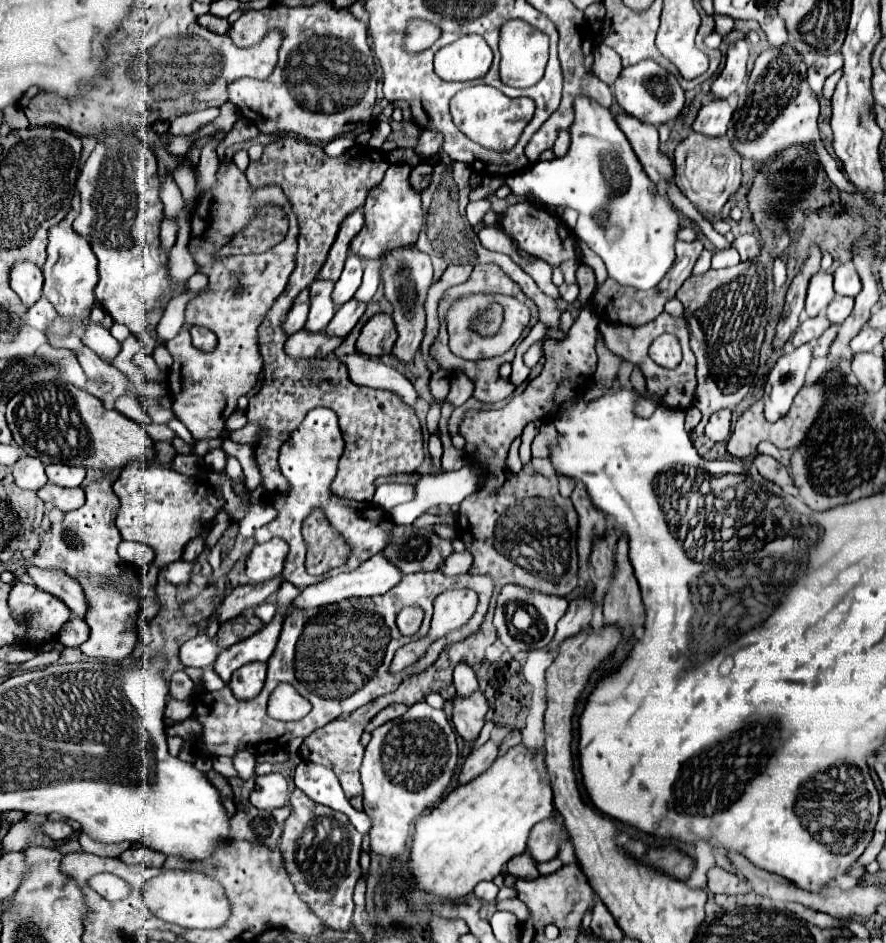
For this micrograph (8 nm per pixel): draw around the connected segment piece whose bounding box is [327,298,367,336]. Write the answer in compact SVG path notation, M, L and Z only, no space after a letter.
M351 298L347 304L339 306L331 324L327 326L327 334L347 336L353 330L353 326L359 322L359 318L363 316L365 308L367 308L367 304L359 304L359 300L355 300L355 298Z

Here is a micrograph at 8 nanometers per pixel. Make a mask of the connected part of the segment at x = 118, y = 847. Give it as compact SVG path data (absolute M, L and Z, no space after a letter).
M87 834L79 836L79 844L81 844L83 852L91 852L91 854L105 856L105 858L117 858L123 852L123 842L119 842L119 844L103 844L103 842L91 840Z

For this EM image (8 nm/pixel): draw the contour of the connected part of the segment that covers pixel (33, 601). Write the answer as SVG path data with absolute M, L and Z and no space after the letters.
M15 582L9 594L9 606L17 618L27 620L27 646L31 648L41 648L47 640L55 640L59 628L71 618L67 604L35 584Z

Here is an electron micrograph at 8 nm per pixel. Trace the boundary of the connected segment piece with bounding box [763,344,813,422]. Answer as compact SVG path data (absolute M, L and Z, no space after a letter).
M803 344L799 348L793 348L791 352L783 354L775 362L775 366L767 378L767 386L765 386L765 394L763 394L765 418L769 422L777 422L779 418L783 418L789 412L793 398L805 384L805 376L807 376L811 358L813 358L811 344Z

